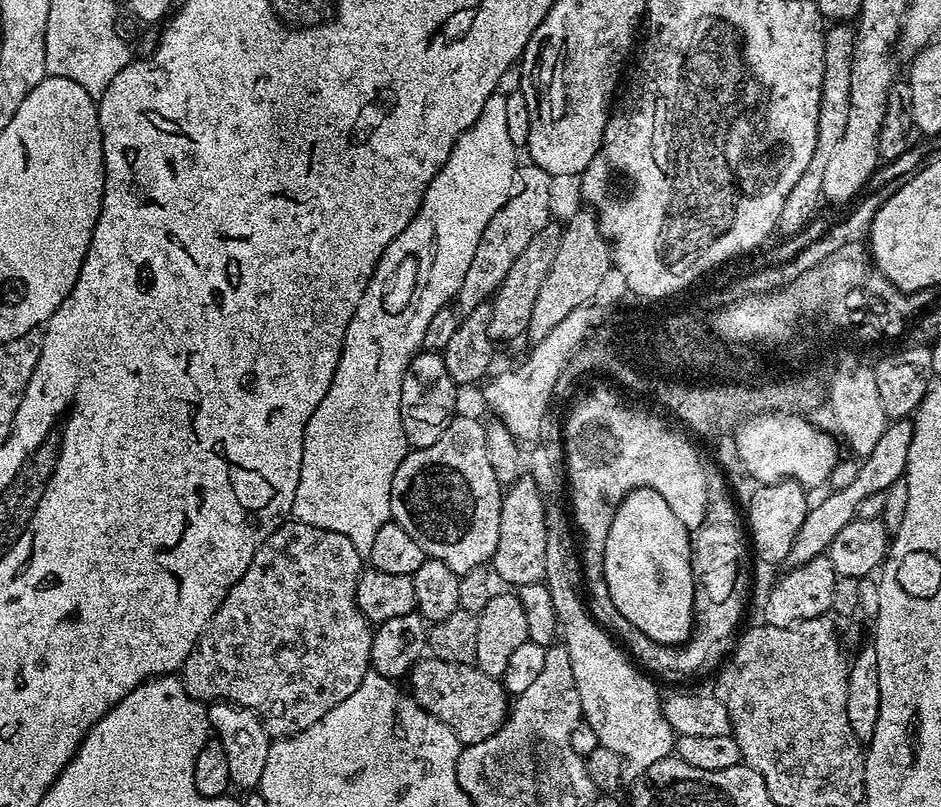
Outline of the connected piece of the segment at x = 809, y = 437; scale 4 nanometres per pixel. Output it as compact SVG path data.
M768 410L763 415L745 419L735 429L738 455L742 458L747 475L760 484L796 480L808 490L819 484L827 485L830 474L842 459L840 448L836 445L837 437L824 431L806 415L782 411L786 410Z

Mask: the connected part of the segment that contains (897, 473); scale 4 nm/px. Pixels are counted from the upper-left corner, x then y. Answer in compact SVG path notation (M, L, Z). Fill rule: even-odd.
M908 418L891 421L874 450L871 450L868 456L863 457L858 470L858 478L854 478L850 486L829 491L827 493L829 496L825 500L820 500L817 504L815 501L809 507L806 518L794 538L794 546L790 546L790 554L786 561L788 568L797 568L814 558L825 555L830 542L838 538L838 534L851 520L857 519L862 502L866 502L870 494L885 493L894 482L906 476L910 458L910 442L914 438L912 425L913 421Z

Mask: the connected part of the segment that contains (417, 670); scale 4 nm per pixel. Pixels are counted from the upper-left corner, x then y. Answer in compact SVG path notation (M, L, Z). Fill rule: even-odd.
M425 658L419 660L410 673L410 695L413 700L422 706L434 718L438 718L460 739L461 745L467 746L477 744L486 738L490 738L510 715L510 697L508 691L504 689L503 683L497 677L486 674L475 664L459 664L458 662L446 662L435 658Z

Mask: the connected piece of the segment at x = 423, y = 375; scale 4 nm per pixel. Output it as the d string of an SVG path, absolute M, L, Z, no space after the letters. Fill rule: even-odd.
M436 350L417 352L416 357L412 359L412 365L408 368L408 373L404 375L400 403L404 436L413 449L434 446L434 442L442 438L446 426L452 421L452 417L457 415L457 393L458 386L450 376L450 370L446 370L443 355Z

